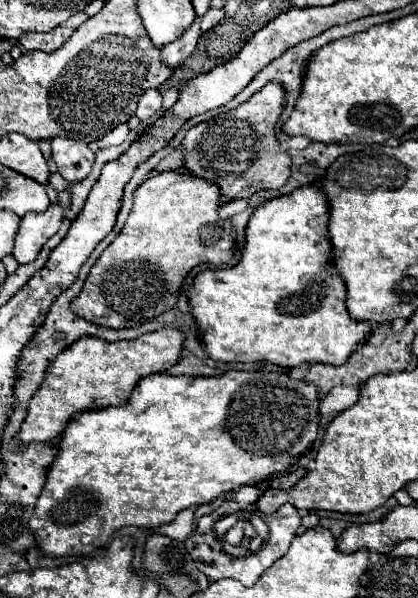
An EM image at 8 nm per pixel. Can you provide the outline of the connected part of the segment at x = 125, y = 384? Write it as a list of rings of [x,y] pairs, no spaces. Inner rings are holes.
[[[152,331],[136,339],[114,343],[98,337],[78,339],[76,343],[68,345],[62,355],[56,355],[56,361],[50,363],[42,387],[28,403],[26,419],[16,437],[22,443],[56,441],[74,413],[84,409],[124,405],[142,377],[162,373],[178,361],[182,339],[184,337],[180,331]]]

